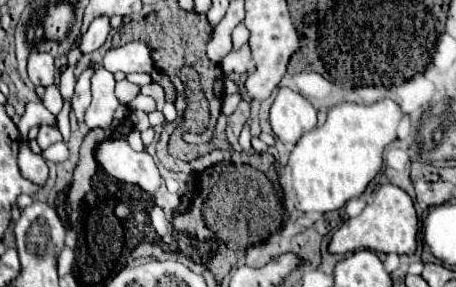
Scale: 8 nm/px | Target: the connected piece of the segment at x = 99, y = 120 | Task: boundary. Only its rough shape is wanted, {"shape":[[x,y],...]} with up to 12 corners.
{"shape":[[101,62],[89,68],[93,100],[85,114],[89,128],[109,128],[119,106],[115,78]]}

